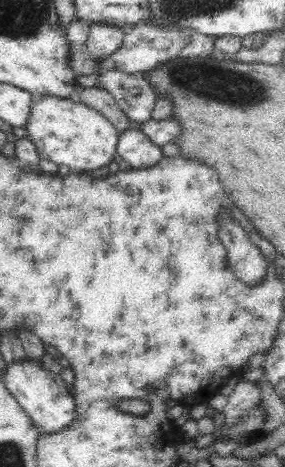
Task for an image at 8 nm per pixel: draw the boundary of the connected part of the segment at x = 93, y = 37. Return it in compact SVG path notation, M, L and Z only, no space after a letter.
M92 22L84 46L87 47L93 58L106 58L120 48L126 35L126 32L120 26Z

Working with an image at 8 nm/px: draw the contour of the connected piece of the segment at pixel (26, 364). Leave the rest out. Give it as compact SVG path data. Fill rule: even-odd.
M29 359L20 360L20 362L6 362L4 370L2 370L3 381L6 390L18 401L20 408L32 419L32 423L36 425L41 432L50 434L52 432L60 432L68 426L68 422L72 422L74 418L74 397L70 394L70 387L67 385L58 373L53 373L41 367L40 362Z

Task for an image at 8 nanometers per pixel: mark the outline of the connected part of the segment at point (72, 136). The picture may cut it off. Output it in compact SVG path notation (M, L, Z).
M48 94L35 96L24 128L27 130L26 138L34 143L41 159L48 159L58 166L68 166L70 172L87 174L112 162L116 154L119 132L114 125L102 113L69 98Z

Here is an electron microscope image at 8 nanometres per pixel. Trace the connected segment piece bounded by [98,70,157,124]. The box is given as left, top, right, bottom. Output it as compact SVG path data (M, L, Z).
M107 70L98 75L104 89L115 98L128 120L142 124L150 119L156 95L141 75L128 76L118 70Z

